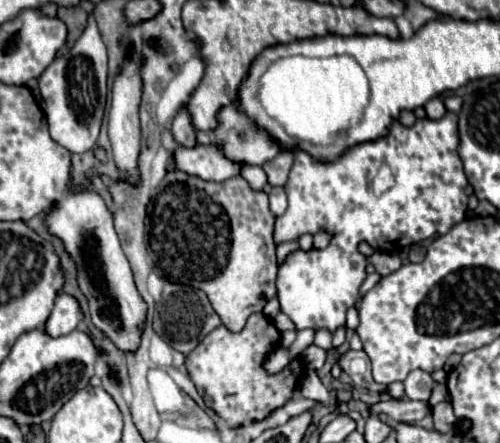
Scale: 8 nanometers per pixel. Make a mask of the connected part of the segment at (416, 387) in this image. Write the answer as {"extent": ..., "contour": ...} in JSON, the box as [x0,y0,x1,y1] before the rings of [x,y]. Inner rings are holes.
{"extent":[404,369,434,401],"contour":[[[416,369],[408,373],[408,377],[404,379],[404,387],[406,387],[406,397],[416,401],[428,401],[434,387],[434,379],[430,377],[430,373]]]}

